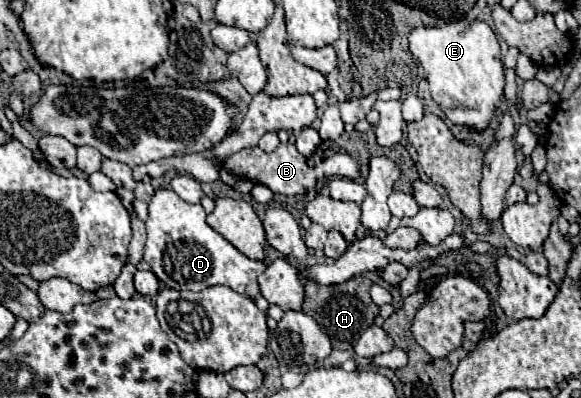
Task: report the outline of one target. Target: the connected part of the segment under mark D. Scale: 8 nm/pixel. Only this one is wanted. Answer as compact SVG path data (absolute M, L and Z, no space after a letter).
M159 189L149 203L145 261L151 265L159 281L171 289L201 291L211 285L227 285L233 291L247 295L249 299L259 297L257 277L263 273L265 263L253 261L237 251L227 239L205 223L205 209L197 203L185 203L175 191Z

